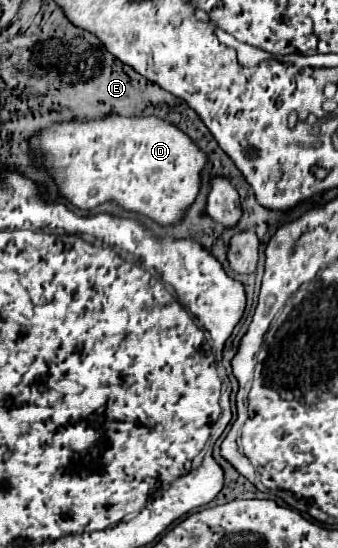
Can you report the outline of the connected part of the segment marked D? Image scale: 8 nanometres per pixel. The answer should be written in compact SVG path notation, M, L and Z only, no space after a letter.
M110 116L96 122L62 122L44 132L30 144L34 150L42 150L46 166L54 168L62 196L82 210L92 210L102 202L114 200L126 210L144 214L158 224L176 224L200 190L200 170L206 164L206 154L184 132L160 118Z

